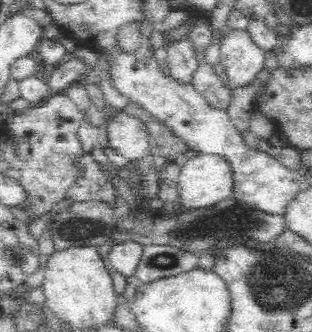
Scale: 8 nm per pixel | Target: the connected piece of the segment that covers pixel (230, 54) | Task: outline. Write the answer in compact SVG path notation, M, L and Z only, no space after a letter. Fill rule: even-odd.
M231 31L230 37L226 37L226 41L222 41L220 50L220 63L234 89L250 89L254 85L254 81L258 81L259 73L265 71L265 52L255 45L247 31Z

